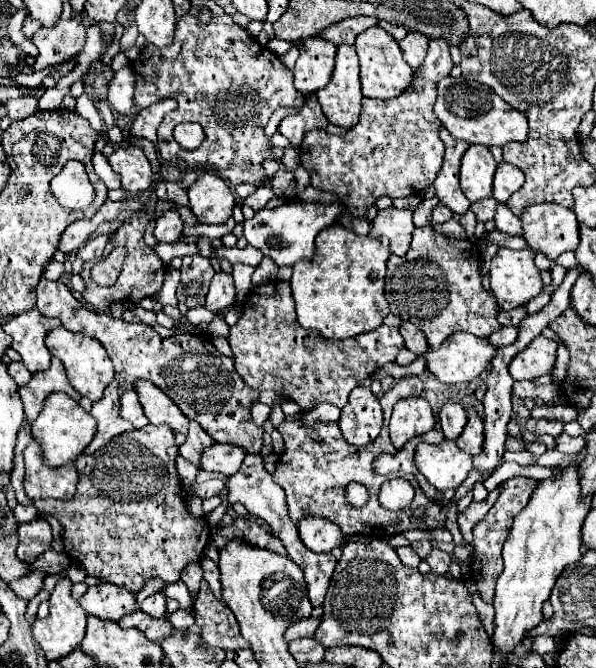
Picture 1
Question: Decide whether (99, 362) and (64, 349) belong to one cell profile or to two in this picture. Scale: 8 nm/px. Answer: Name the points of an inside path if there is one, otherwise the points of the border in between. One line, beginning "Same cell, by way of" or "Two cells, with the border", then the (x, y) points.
Same cell, by way of (83, 353)

